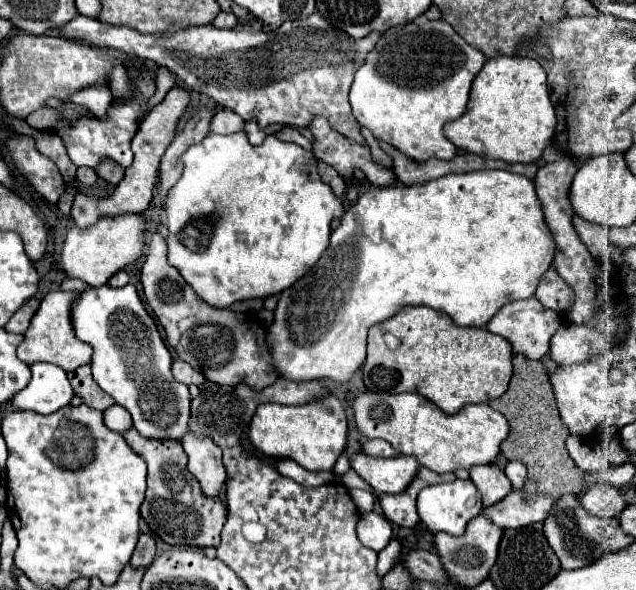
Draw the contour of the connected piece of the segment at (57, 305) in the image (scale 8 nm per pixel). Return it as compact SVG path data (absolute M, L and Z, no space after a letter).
M56 291L56 293L48 293L42 299L38 311L34 313L34 317L30 321L28 331L24 333L24 341L16 349L18 359L22 359L26 365L34 365L38 361L56 363L64 371L74 371L80 365L90 363L92 347L88 347L86 343L76 339L72 323L70 323L70 307L72 307L72 301L76 295L78 293L74 293L74 291Z

